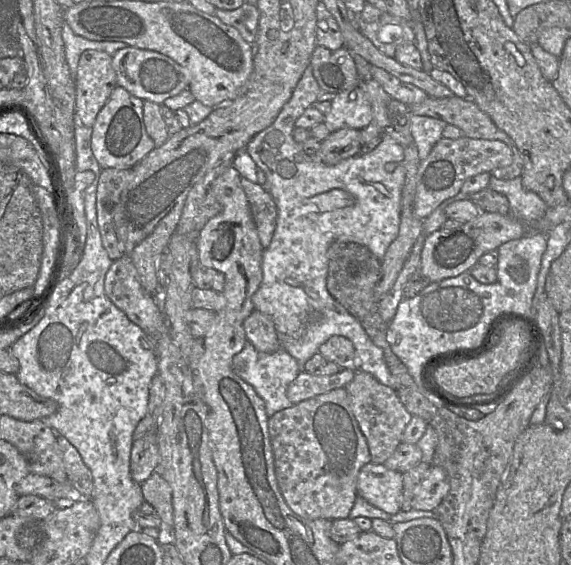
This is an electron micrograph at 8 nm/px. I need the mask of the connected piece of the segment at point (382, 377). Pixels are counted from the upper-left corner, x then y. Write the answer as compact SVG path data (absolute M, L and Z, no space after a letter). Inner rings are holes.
M308 67L297 83L291 98L283 106L275 121L257 133L246 145L245 151L252 157L257 167L265 174L264 188L273 198L277 206L277 224L270 245L264 249L262 256L262 282L252 296L254 309L269 316L274 323L281 349L273 353L257 351L250 342L233 356L232 368L234 373L250 384L263 399L267 416L270 418L276 412L291 408L293 404L287 398L290 383L299 375L305 363L319 351L319 347L332 336L342 336L350 340L354 346L359 369L371 374L381 384L395 390L393 379L383 351L369 338L358 320L339 304L327 289L328 260L327 250L336 240L351 241L362 244L379 259L383 260L390 244L397 238L401 221L402 190L405 183L404 149L389 135L382 135L381 143L371 152L358 154L344 159L336 165L328 166L304 153L301 143L293 138L296 120L308 107L312 107L321 93L323 102L331 101L336 94L322 92L312 69ZM386 163L396 163L396 168L389 173L385 170ZM332 189L342 189L354 198L352 206L330 212L312 212L304 204L305 198L328 192Z

